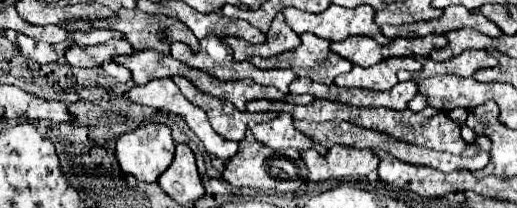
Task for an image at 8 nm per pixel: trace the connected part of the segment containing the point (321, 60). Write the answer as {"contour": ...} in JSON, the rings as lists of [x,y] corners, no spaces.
{"contour":[[[301,34],[301,46],[271,58],[249,58],[257,68],[269,70],[269,68],[289,68],[297,76],[311,78],[313,82],[321,84],[333,84],[333,80],[339,74],[345,74],[353,68],[353,64],[339,54],[335,54],[331,48],[331,40],[319,38],[315,34]]]}

